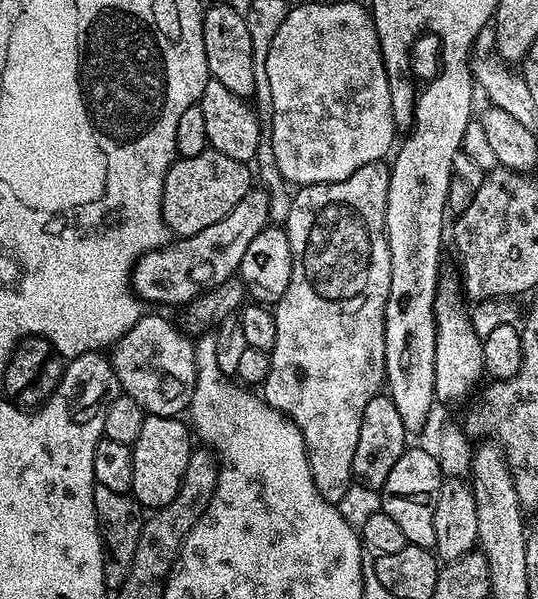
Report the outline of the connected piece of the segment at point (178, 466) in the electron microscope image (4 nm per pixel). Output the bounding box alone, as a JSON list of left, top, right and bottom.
[132,414,192,509]

